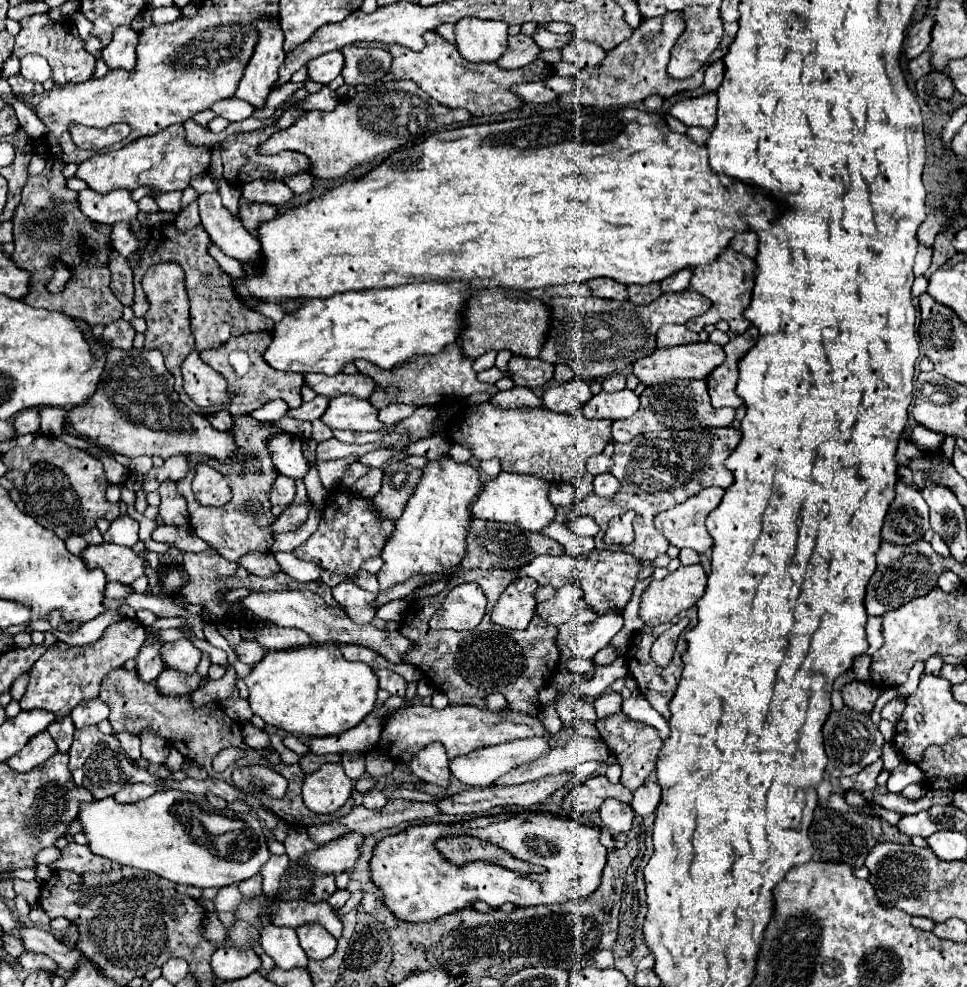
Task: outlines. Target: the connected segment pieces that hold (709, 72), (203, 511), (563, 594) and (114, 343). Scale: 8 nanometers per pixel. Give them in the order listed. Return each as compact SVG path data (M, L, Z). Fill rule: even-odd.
M716 60L716 62L712 62L712 64L706 68L704 84L702 84L702 86L704 86L708 92L714 92L714 90L720 86L722 78L724 78L724 64L722 64L722 60Z
M236 416L232 428L234 428L236 446L240 448L240 452L248 452L248 454L236 454L236 460L232 460L232 464L220 464L220 462L204 456L204 462L210 464L212 468L216 468L218 472L222 472L222 476L228 480L228 484L232 488L232 500L222 508L200 506L194 500L192 490L190 490L190 480L192 480L192 474L194 474L194 468L188 472L186 478L178 480L176 486L178 486L178 492L188 502L190 526L196 532L196 536L206 540L226 560L238 562L238 558L246 556L248 552L256 552L256 550L258 552L268 552L272 542L274 542L274 536L270 532L270 524L276 518L270 512L268 492L272 488L270 484L276 480L276 476L280 476L280 472L274 468L274 462L270 458L270 452L268 452L266 444L268 444L270 436L284 434L284 430L274 426L274 424L268 424L268 422L258 422L252 416L248 416L248 420L240 420Z
M568 584L568 586L560 586L554 590L554 596L540 602L536 612L540 618L548 620L554 626L560 626L564 622L568 622L574 612L576 612L576 602L578 598L582 598L582 588L578 584Z
M124 318L114 320L112 324L106 324L102 338L112 346L112 348L122 348L122 350L130 350L132 348L132 340L134 340L136 332L132 328L132 324Z

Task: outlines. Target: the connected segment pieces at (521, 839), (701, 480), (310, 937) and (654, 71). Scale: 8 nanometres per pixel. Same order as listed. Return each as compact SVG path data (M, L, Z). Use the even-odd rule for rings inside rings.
M524 812L502 822L492 822L486 828L458 828L456 824L442 822L408 826L400 834L378 842L370 860L370 870L372 882L384 892L384 904L394 916L406 922L426 922L478 900L498 908L506 902L512 902L514 906L548 906L588 898L600 886L606 854L606 848L600 844L598 828L584 826L572 818L546 818L544 814ZM450 834L468 834L490 840L518 858L542 864L546 874L518 874L488 862L472 862L464 866L448 864L448 860L436 852L434 842Z
M690 428L690 430L664 430L664 432L648 432L648 436L636 436L626 444L614 444L614 466L612 474L620 480L620 492L606 500L600 496L588 496L580 508L580 514L592 516L596 524L608 524L608 518L614 516L616 504L626 506L636 512L634 518L634 542L624 550L640 556L642 560L654 560L656 556L668 550L668 540L660 532L656 532L652 518L658 512L664 512L680 502L686 502L690 496L696 496L702 488L720 486L728 488L734 482L730 470L726 470L724 462L730 452L740 442L740 430L728 428Z
M304 924L296 928L296 934L302 950L312 960L322 960L332 956L338 944L336 938L332 938L332 934L326 928L320 928L318 924Z
M668 12L652 20L642 20L642 24L632 32L632 36L624 44L620 44L622 48L616 48L612 56L608 56L598 68L580 70L574 76L576 80L574 90L560 96L560 100L568 104L617 109L628 106L632 102L642 102L650 94L670 98L676 92L698 88L702 84L700 72L690 76L688 80L672 80L666 72L670 50L682 32L684 32L684 16L680 16L680 12Z

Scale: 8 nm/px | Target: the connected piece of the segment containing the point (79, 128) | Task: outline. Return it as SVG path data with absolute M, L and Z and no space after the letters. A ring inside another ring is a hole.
M70 124L70 134L79 148L98 151L114 143L122 142L130 134L128 124L110 124L108 128L88 128L82 124Z

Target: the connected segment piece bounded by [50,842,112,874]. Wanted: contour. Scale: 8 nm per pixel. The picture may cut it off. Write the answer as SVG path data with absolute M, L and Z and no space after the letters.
M70 842L62 850L62 858L50 864L54 870L74 870L76 874L84 872L108 872L112 868L110 860L104 860L104 856L92 856L88 852L88 844L76 844Z

